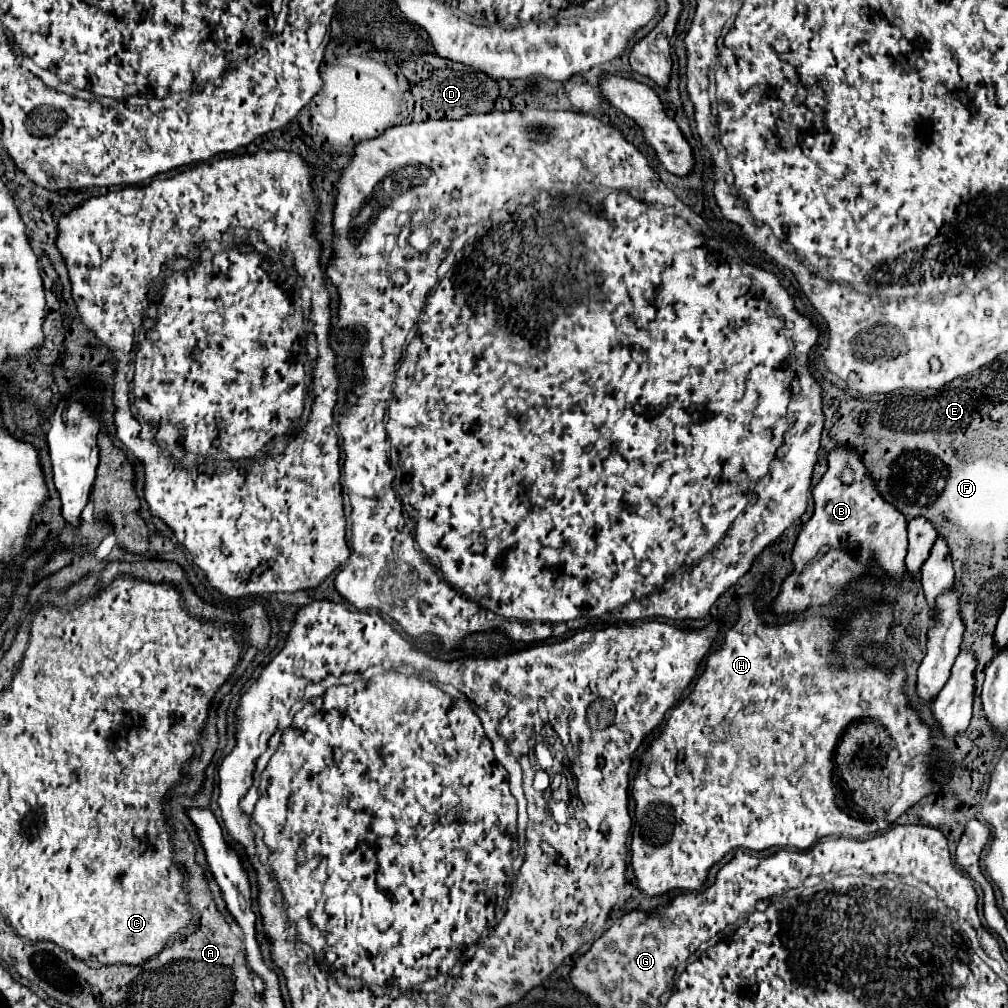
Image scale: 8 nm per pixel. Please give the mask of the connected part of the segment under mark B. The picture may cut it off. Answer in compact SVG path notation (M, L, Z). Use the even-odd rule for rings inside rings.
M842 445L830 451L828 471L824 473L820 483L812 489L812 495L814 495L814 515L802 527L792 551L794 573L782 583L780 595L772 605L774 611L778 613L806 609L810 605L828 605L832 599L838 597L838 591L844 587L844 583L856 583L856 577L860 577L872 563L880 565L894 577L902 577L902 573L906 571L904 557L908 549L906 541L908 521L896 507L892 507L892 503L880 497L876 483L872 483L872 477L866 465L862 465L856 449L852 449L850 445ZM846 461L854 469L852 485L842 485L838 479ZM824 545L836 547L832 547L828 553L822 555L820 549ZM852 549L858 549L860 553L852 555Z

